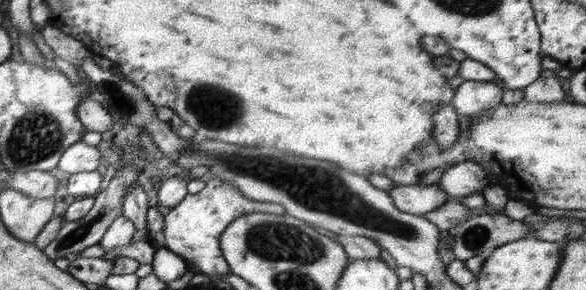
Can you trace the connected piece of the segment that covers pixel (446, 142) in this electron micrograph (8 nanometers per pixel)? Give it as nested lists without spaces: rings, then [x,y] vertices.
[[[450,101],[439,104],[437,112],[433,114],[433,138],[441,151],[451,149],[455,140],[461,134],[459,116]]]

